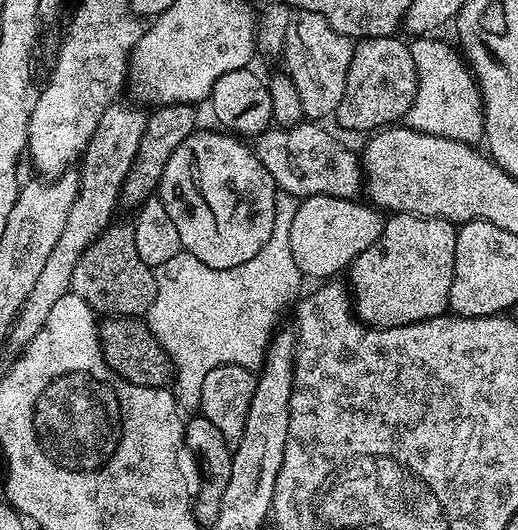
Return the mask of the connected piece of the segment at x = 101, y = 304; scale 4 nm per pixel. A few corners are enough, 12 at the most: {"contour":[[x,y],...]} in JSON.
{"contour":[[112,221],[77,260],[71,293],[143,316],[157,296],[134,228]]}

